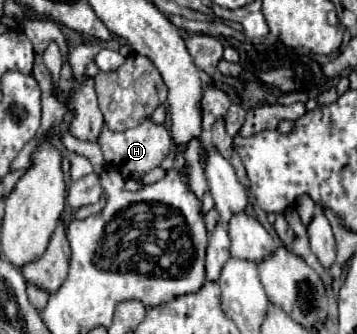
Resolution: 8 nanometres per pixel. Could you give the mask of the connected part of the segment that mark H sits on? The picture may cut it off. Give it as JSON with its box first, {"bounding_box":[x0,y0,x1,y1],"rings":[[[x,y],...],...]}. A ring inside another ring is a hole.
{"bounding_box":[99,119,171,179],"rings":[[[151,119],[143,121],[139,127],[127,129],[127,131],[111,131],[107,125],[103,125],[103,131],[99,133],[99,147],[103,149],[103,157],[105,157],[105,167],[107,169],[115,169],[123,175],[123,179],[135,179],[141,177],[145,173],[149,173],[151,169],[159,167],[161,161],[165,159],[165,155],[171,149],[171,133],[165,125],[157,125]]]}

